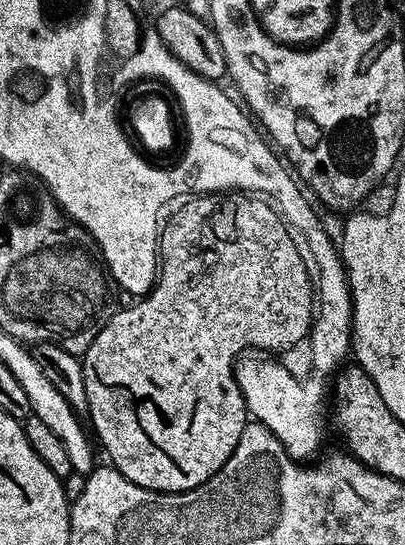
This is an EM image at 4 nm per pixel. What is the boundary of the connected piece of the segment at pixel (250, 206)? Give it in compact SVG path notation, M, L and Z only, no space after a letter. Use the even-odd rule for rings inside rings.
M208 194L191 196L182 203L180 210L171 214L171 219L162 223L157 239L157 277L147 293L142 295L132 306L124 310L116 309L111 319L97 333L96 338L81 361L84 372L85 392L88 396L86 413L91 416L95 425L95 434L101 445L107 449L110 465L120 470L129 481L146 490L155 490L159 494L180 494L186 490L197 488L205 484L205 480L212 478L223 467L225 460L229 460L235 451L235 445L243 427L248 425L249 415L247 406L239 393L239 386L235 382L234 365L237 359L248 349L264 346L264 351L280 350L286 352L293 348L295 339L306 332L308 327L309 296L311 282L303 278L303 262L299 262L299 254L295 254L295 246L291 246L291 238L283 234L285 226L275 222L275 214L267 210L259 202L251 202L251 198L212 198Z

